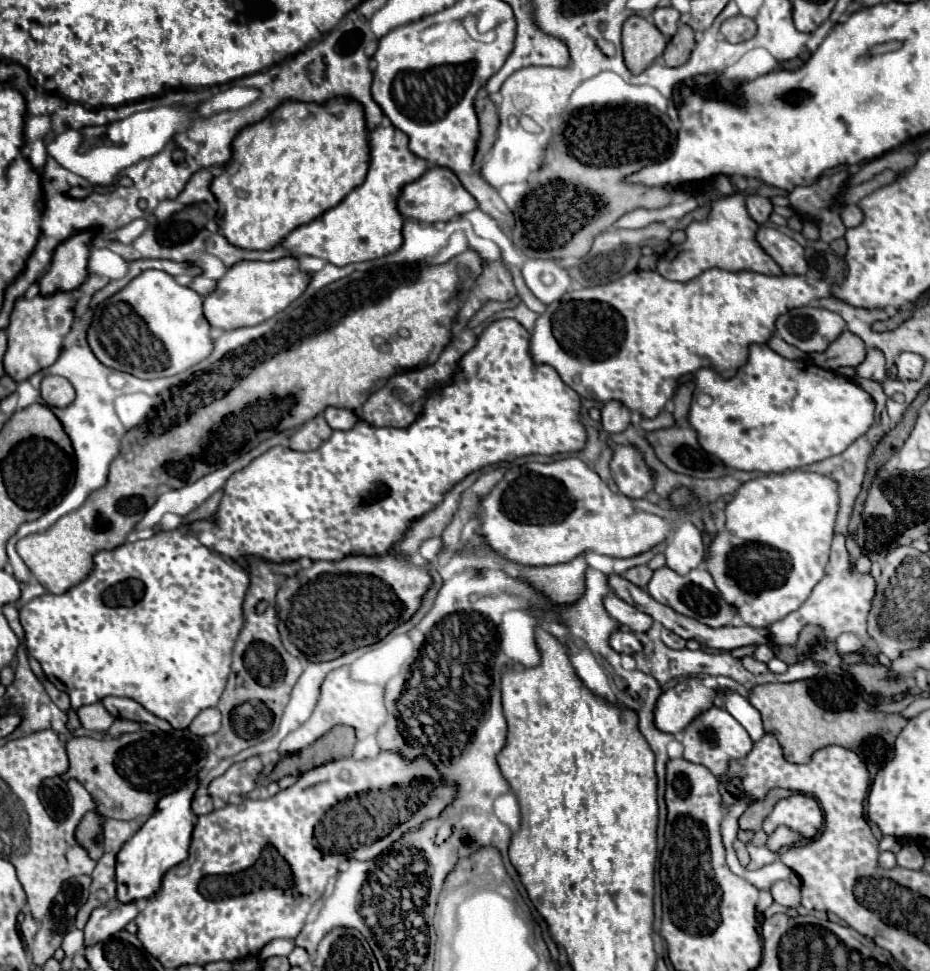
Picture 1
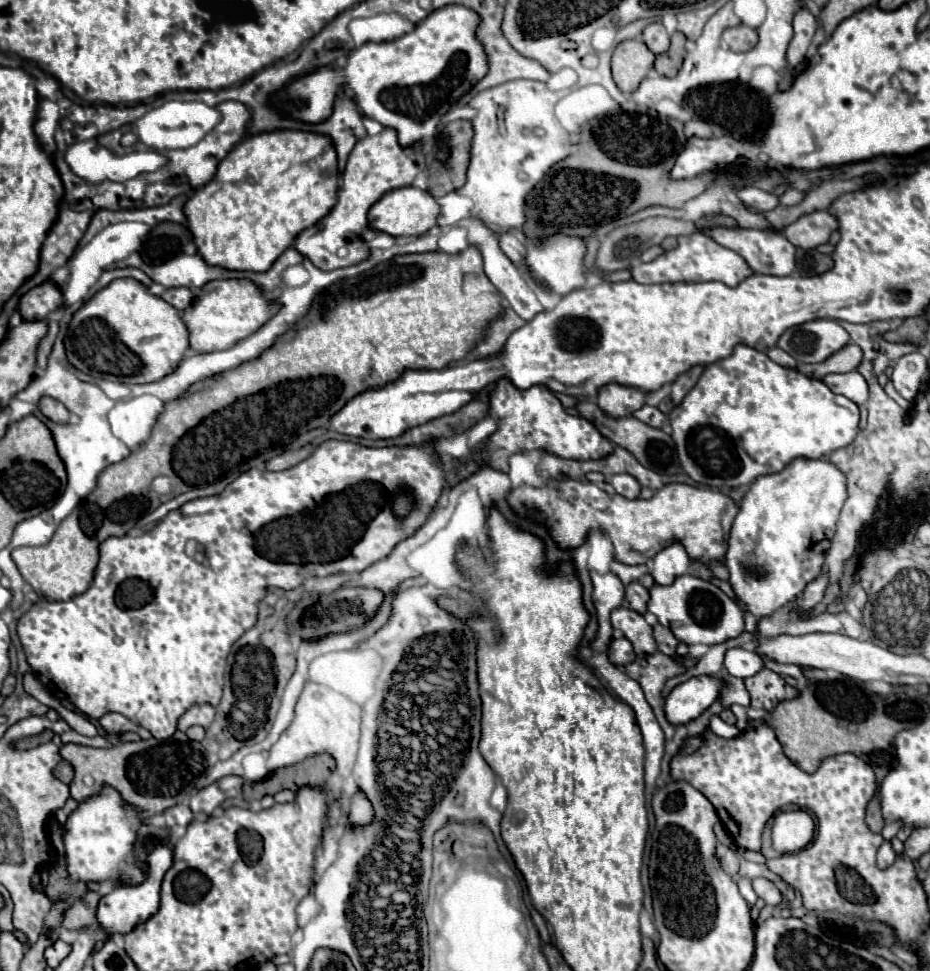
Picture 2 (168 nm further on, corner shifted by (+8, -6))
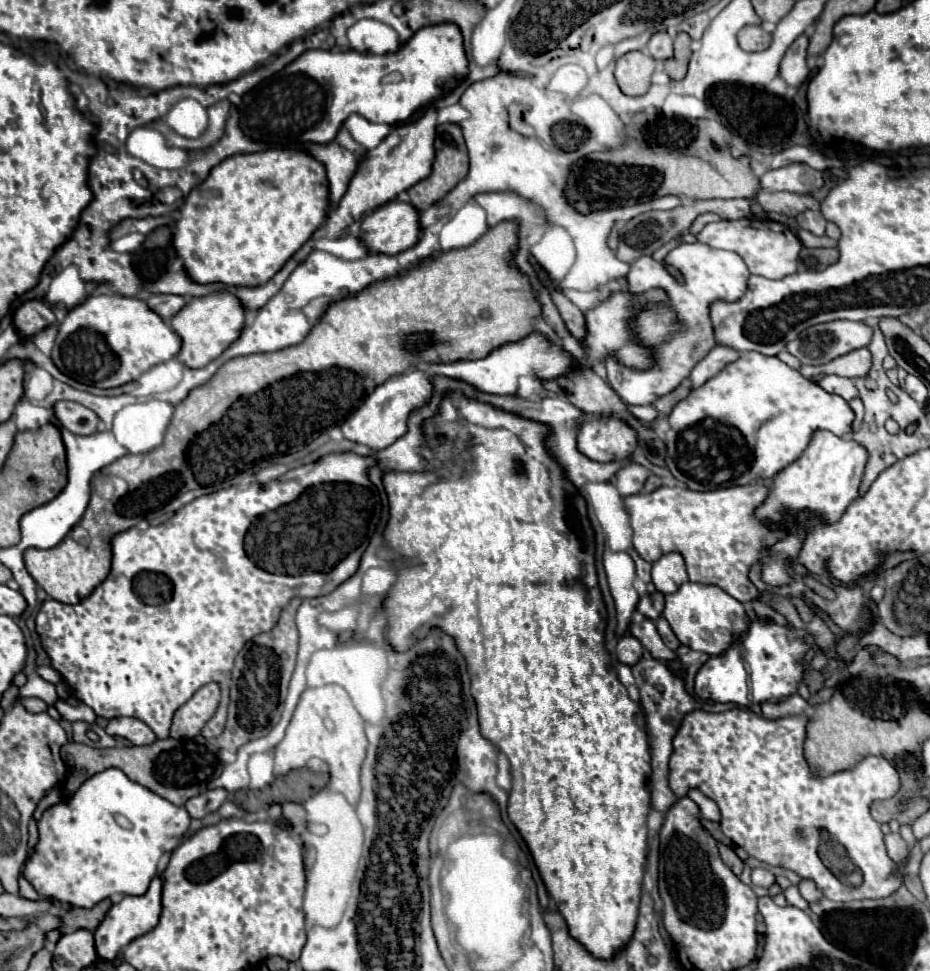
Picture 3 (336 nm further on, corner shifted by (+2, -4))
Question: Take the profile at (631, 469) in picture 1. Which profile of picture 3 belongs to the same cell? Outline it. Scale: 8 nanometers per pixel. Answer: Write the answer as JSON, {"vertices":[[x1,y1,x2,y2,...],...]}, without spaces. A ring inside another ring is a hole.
{"vertices":[[629,463,617,471,615,483,617,483,619,493,623,497,629,497,629,495,637,495,643,489,647,477,649,477,649,471,643,465]]}

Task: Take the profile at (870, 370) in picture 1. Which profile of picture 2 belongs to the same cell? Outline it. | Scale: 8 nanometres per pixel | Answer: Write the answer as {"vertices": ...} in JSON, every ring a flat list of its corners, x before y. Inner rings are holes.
{"vertices":[[857,371,843,373,843,375,827,375,827,377,823,379,823,383,825,383,831,391,835,391,837,395,843,395,843,397,851,399,851,401,857,403,857,405,867,403,867,397,869,397,867,383,865,383,865,379,863,379]]}

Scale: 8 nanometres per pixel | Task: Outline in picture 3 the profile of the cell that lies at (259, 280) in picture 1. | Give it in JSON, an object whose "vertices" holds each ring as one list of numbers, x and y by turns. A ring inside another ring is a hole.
{"vertices":[[215,291,203,297,189,297,185,309,181,309,171,319,173,329,179,333,183,345,181,353,177,355,187,367,205,367,209,361,217,359,245,327,245,307,231,291]]}

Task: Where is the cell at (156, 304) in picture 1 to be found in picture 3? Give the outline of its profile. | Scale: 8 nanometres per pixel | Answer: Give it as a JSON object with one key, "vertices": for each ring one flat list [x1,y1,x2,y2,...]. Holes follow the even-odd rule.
{"vertices":[[101,293,67,313,59,325,57,347,53,347,51,359,63,373,85,385,119,387,151,367,169,361,179,349,181,337,147,301,119,293]]}

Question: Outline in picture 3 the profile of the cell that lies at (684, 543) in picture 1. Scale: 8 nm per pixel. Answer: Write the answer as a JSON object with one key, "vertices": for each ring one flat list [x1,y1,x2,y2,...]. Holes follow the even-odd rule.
{"vertices":[[667,553,653,563,653,583,663,595,675,593,687,581,685,559,679,553]]}

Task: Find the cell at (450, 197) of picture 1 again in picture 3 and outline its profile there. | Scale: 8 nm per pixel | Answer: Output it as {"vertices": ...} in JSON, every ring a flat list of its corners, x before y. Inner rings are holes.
{"vertices":[[389,201,377,207,373,213,365,215,361,221,361,241,371,247,371,253,399,253,401,249,409,249,419,241,421,225,419,225,419,211,409,205,409,201]]}

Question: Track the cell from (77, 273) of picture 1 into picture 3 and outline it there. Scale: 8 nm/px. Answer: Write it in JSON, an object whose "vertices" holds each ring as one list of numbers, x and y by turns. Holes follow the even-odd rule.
{"vertices":[[45,299,25,301,25,303,15,311,15,317,13,317,15,329,17,329,21,335,33,335,33,333,37,333,37,331,49,327,49,325,39,325,39,315,41,315,49,325,55,323,53,307,51,307]]}

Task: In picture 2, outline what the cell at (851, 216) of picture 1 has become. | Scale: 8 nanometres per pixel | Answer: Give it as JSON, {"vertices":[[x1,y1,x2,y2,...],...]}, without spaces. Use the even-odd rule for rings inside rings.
{"vertices":[[813,211,811,215,803,215,803,217,799,217,795,223,791,223,789,227,785,227,785,229,783,229,783,235,785,235,795,247,815,249,817,245,827,243,831,231,835,231,835,229,837,229,837,219,835,219,829,211]]}

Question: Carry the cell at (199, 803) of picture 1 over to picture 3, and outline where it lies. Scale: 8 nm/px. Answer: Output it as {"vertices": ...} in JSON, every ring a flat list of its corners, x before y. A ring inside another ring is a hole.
{"vertices":[[105,769,85,781,69,801,63,801,43,813,37,823,39,843,33,857,23,865,23,873,41,897,55,897,57,901,77,907,93,907,113,893,145,895,151,879,157,875,157,863,163,851,177,847,179,839,189,829,189,823,191,817,185,807,177,807,129,781,121,769]]}

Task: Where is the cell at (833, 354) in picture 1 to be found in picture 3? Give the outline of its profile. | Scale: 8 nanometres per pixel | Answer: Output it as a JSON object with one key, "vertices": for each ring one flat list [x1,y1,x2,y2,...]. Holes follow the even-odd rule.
{"vertices":[[861,347,861,349,855,349,853,353,841,355,819,367,803,365,799,371,803,377,809,377,809,379,819,377,819,375,829,375,829,373,835,373,841,377,861,377,869,371,869,365,871,365,871,353,869,353,869,349]]}

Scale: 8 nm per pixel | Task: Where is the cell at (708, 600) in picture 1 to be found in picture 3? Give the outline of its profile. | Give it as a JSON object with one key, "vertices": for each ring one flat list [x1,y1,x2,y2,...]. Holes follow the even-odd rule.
{"vertices":[[691,581,683,583,675,593,665,595,663,617,669,621,673,633,683,645,709,655,725,653,749,631,751,625,751,619,741,601,737,601,717,585,703,585]]}

